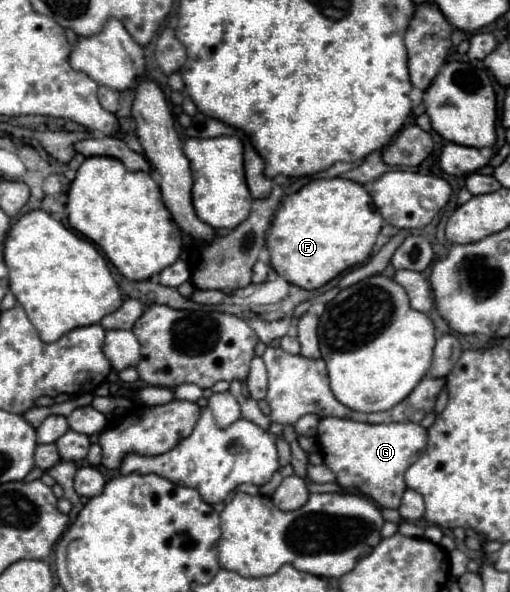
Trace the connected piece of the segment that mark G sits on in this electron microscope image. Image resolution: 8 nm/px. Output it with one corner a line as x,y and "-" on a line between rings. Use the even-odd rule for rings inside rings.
322,418
318,424
318,442
324,464
334,472
336,482
350,492
374,500
382,508
398,508
404,492
404,472
426,450
428,432
414,422
364,424
344,418

